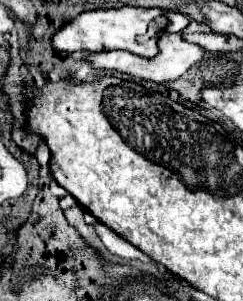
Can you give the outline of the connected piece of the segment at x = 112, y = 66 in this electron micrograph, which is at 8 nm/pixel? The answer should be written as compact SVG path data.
M162 33L160 39L158 39L158 49L160 53L152 59L148 57L140 57L140 55L132 55L128 51L98 51L98 53L86 53L82 59L90 61L90 65L96 69L96 71L120 71L120 73L128 73L128 75L134 75L138 79L144 79L144 81L154 81L154 83L168 83L168 81L176 81L178 77L182 77L192 65L196 65L200 59L202 59L202 49L198 45L192 45L188 41L184 41L182 33Z

